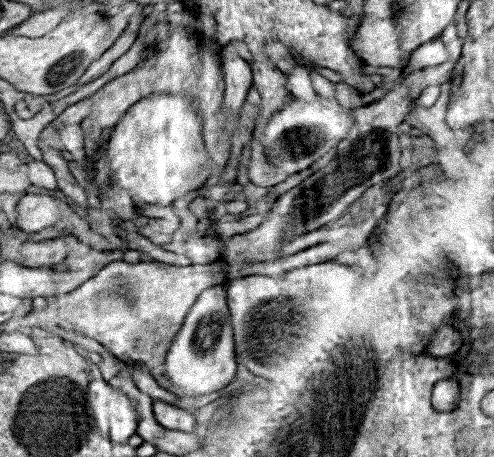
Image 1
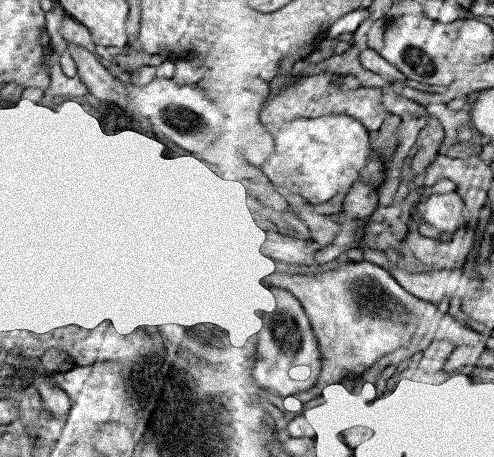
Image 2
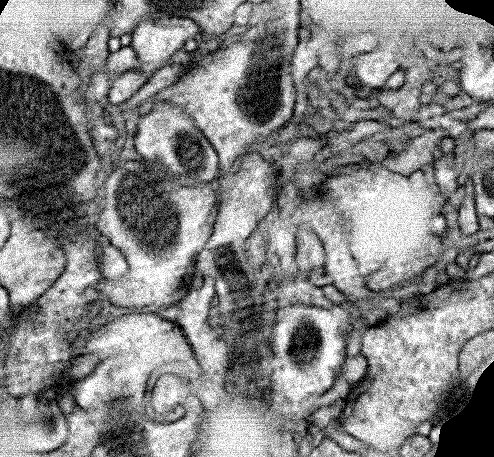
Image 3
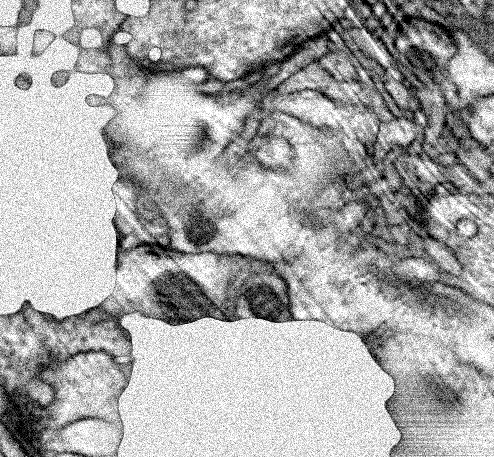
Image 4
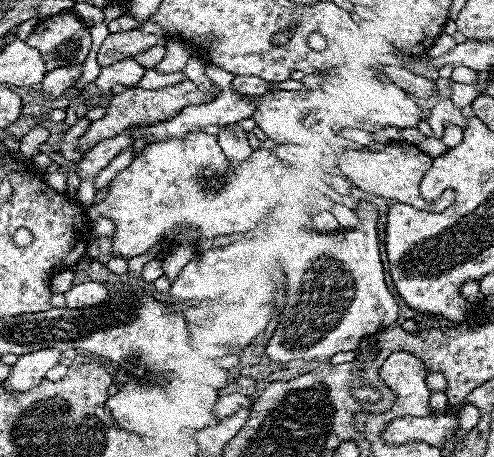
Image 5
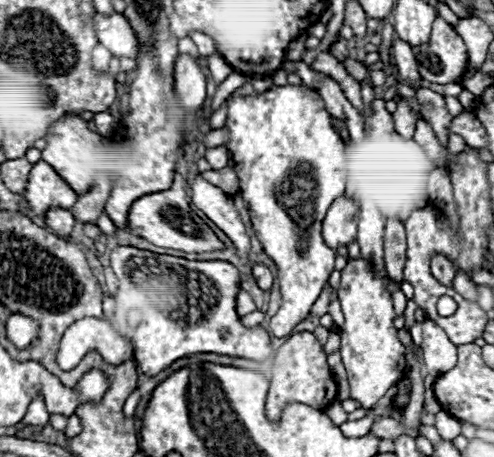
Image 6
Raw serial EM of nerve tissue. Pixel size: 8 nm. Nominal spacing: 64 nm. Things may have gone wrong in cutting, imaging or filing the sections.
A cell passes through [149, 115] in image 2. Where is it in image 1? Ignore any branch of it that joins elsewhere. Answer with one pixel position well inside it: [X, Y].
[300, 136]

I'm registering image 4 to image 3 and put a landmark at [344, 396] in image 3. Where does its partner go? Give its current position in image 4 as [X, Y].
[159, 75]

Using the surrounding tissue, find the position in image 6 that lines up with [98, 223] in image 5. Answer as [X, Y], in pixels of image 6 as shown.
[263, 81]

